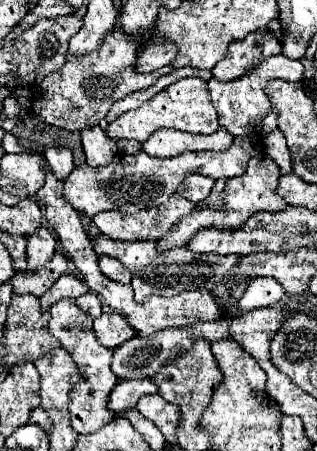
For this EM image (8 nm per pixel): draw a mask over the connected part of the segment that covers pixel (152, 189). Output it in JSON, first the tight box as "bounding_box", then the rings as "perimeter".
{"bounding_box":[64,133,262,217],"perimeter":[[[256,133],[236,137],[234,145],[222,153],[216,151],[182,153],[170,159],[156,159],[146,155],[144,151],[138,155],[116,155],[114,161],[104,167],[90,167],[86,163],[74,167],[72,175],[64,181],[64,197],[76,211],[86,213],[88,217],[94,217],[96,213],[108,209],[116,209],[122,213],[138,213],[140,209],[156,207],[168,201],[170,195],[180,187],[180,183],[192,173],[200,173],[212,179],[230,179],[242,175],[246,171],[248,159],[258,155],[260,149],[262,149],[262,137]]]}

